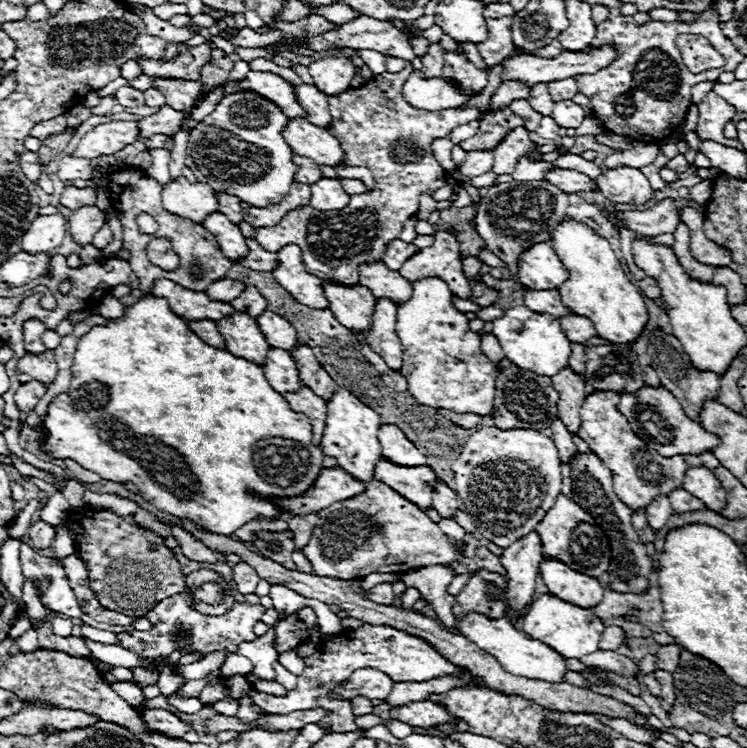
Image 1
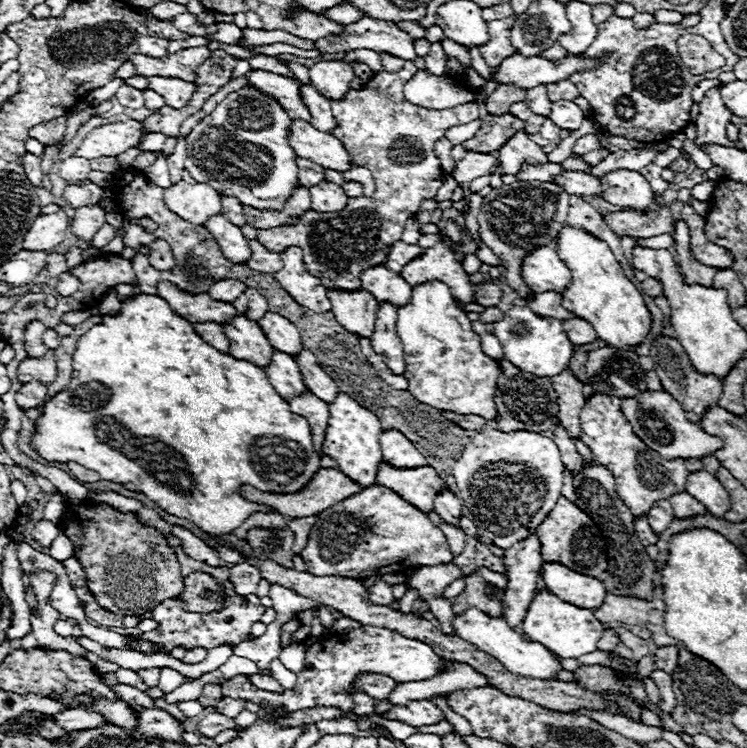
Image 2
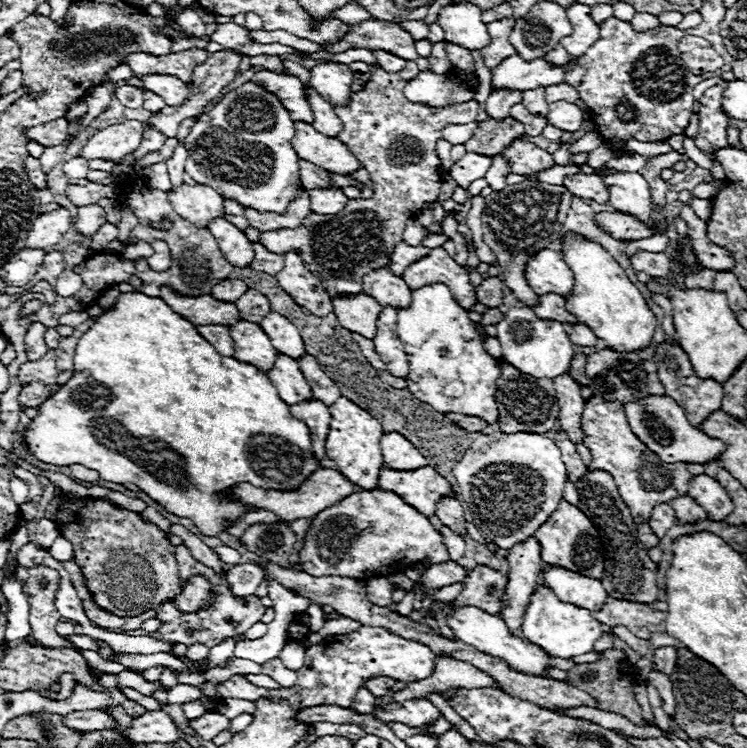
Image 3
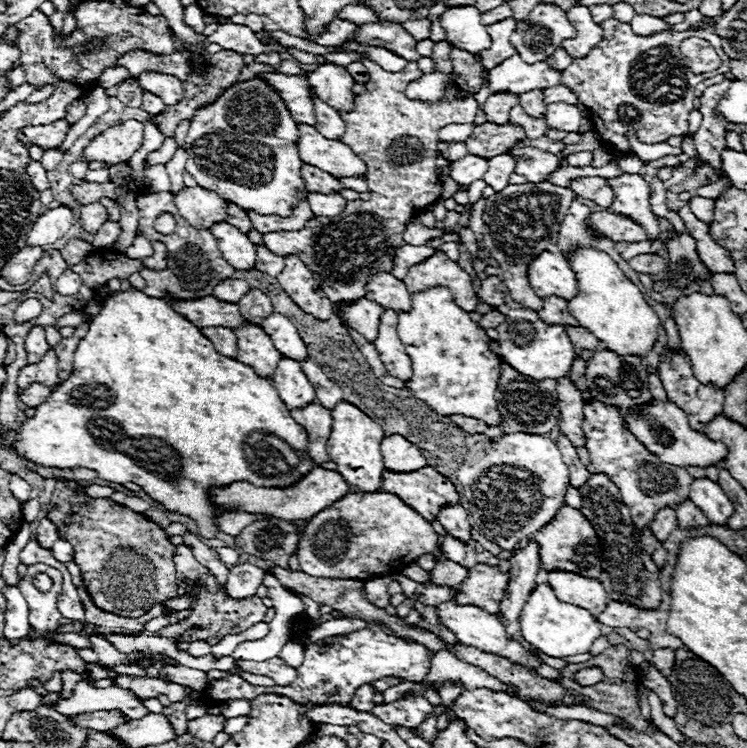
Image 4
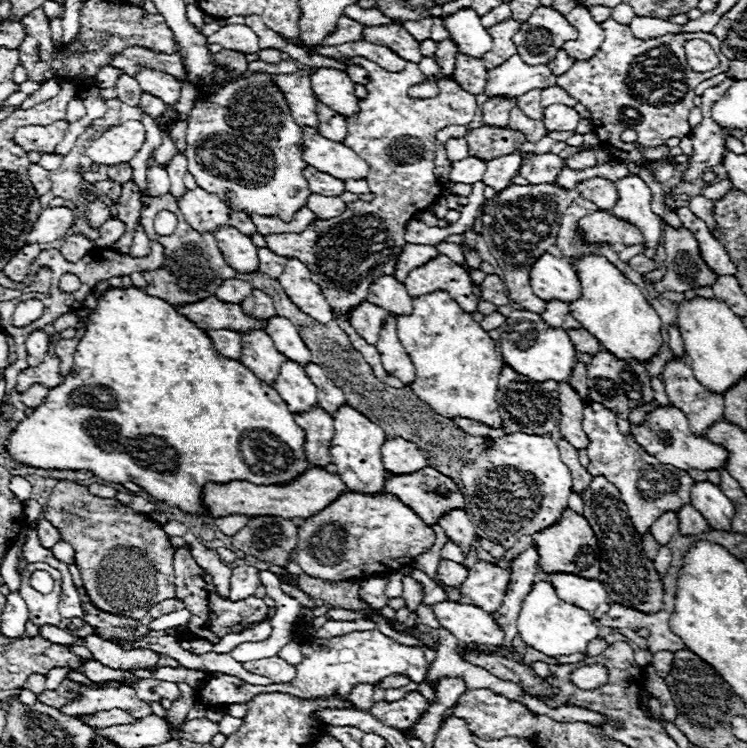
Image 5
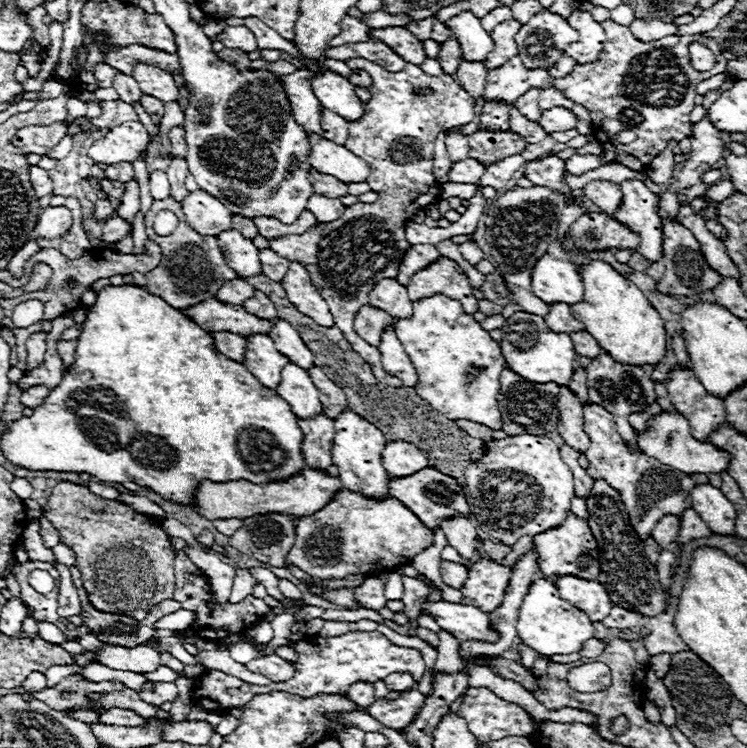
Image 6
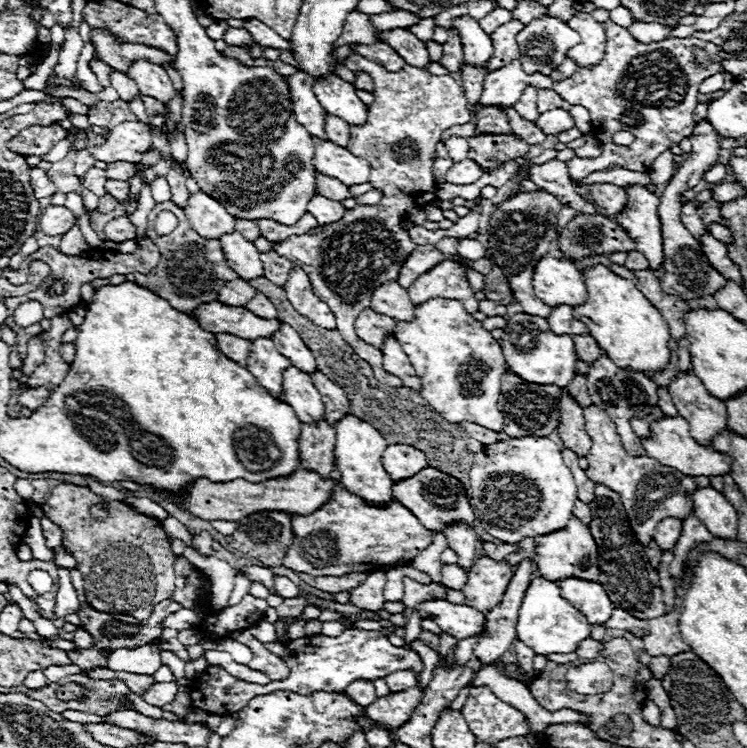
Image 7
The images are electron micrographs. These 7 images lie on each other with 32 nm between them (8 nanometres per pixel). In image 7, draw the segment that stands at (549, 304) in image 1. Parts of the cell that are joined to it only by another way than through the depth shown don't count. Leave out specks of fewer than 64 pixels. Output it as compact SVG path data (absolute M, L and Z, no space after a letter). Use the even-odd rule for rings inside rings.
M566 304L554 306L546 322L550 324L550 330L554 330L554 334L588 334L584 322L578 322L572 316L572 308Z

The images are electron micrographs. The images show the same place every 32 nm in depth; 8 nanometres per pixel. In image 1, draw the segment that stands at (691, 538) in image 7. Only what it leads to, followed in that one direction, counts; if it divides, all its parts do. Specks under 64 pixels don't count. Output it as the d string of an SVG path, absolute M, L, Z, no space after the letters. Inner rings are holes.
M684 488L672 490L668 494L668 498L670 498L670 504L672 504L672 508L676 512L688 512L688 510L694 510L694 508L702 506L702 502L696 496L692 496L688 490L684 490Z

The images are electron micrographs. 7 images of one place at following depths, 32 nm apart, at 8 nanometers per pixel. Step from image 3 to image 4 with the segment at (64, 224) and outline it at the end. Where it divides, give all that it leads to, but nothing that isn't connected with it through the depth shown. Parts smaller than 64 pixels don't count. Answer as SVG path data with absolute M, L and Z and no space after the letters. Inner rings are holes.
M66 206L40 214L26 238L28 246L46 246L58 242L74 224L74 216Z

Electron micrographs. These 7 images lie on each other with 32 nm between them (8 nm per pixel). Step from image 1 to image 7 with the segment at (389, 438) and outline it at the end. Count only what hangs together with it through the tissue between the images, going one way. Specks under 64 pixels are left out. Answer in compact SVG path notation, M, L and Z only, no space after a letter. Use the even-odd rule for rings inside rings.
M390 444L382 454L382 464L392 480L410 478L410 474L418 474L418 470L428 466L428 458L410 444Z

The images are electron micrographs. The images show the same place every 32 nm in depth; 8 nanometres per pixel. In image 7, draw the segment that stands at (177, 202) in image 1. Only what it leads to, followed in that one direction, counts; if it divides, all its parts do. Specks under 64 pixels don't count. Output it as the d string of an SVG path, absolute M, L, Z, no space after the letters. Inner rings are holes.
M202 190L190 194L184 214L190 220L190 226L202 234L202 238L220 238L222 234L234 230L234 216L226 212L224 204Z

